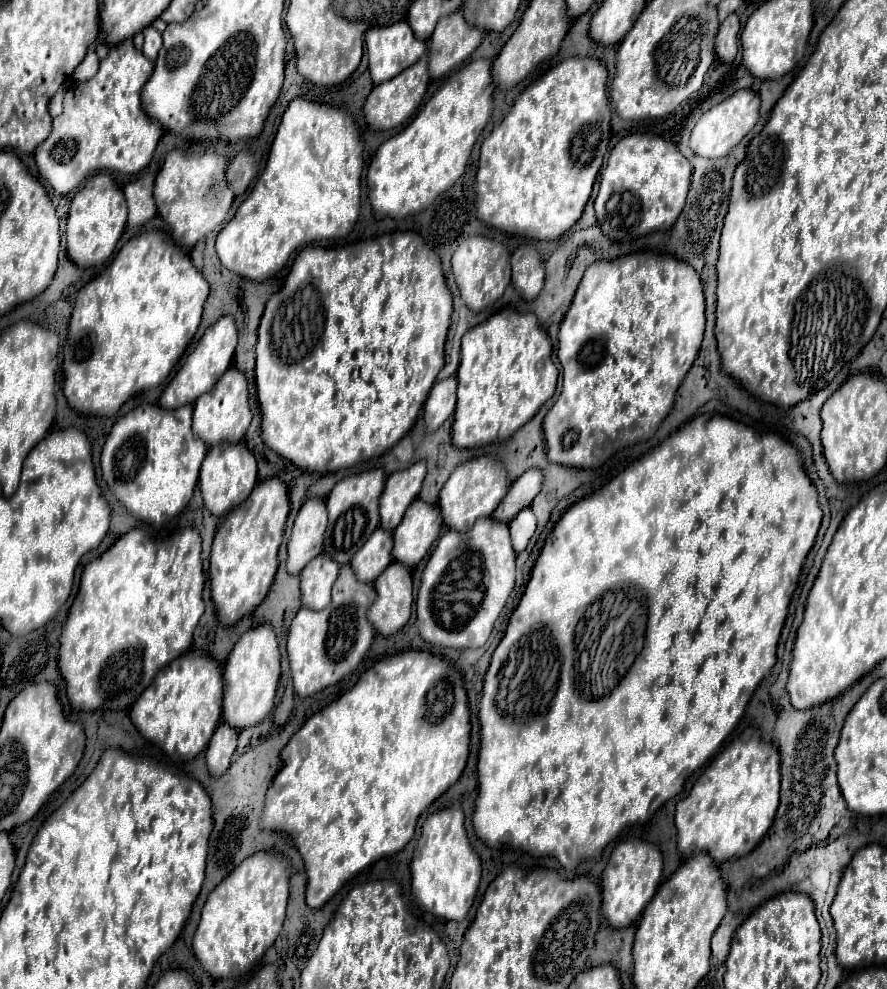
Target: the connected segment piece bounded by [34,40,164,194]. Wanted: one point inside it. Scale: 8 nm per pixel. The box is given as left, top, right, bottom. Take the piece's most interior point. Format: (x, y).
(103, 126)

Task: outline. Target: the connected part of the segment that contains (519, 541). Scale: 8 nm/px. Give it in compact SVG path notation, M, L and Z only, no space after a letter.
M524 508L514 516L514 520L508 524L510 526L510 536L512 536L512 546L516 552L522 552L530 538L536 532L536 516L530 508Z

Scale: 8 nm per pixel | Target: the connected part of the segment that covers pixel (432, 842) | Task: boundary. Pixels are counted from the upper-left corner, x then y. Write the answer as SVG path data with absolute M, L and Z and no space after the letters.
M450 806L426 818L422 826L422 836L414 850L410 872L412 896L420 908L444 920L460 922L466 918L480 884L482 868L480 856L468 842L464 830L464 812L460 806Z

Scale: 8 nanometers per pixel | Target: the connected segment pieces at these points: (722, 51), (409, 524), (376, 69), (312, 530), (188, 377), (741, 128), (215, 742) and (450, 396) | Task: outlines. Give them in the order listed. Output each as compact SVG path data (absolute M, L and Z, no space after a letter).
M730 14L722 24L720 32L716 36L716 54L724 62L732 62L736 52L738 52L738 32L740 32L740 22L736 14Z
M416 498L394 530L394 560L406 566L416 566L436 542L440 528L440 508Z
M398 22L366 32L366 50L372 82L382 84L412 66L426 52L426 44L414 38L408 22Z
M308 498L292 526L288 542L288 572L300 574L304 566L322 552L322 540L326 530L326 504L320 498Z
M222 316L216 324L212 324L204 332L204 336L200 338L196 350L186 356L182 368L176 372L176 376L170 380L170 384L162 392L160 406L164 410L174 410L174 408L184 406L184 404L194 404L194 400L198 396L202 396L206 390L210 390L214 386L214 382L218 382L218 378L232 366L236 340L238 340L236 338L236 324L234 324L232 316Z
M738 90L718 106L710 108L694 126L690 136L690 148L704 158L722 158L726 156L758 122L760 98L754 90Z
M220 724L218 730L214 732L208 750L206 750L206 764L210 774L222 774L226 772L226 768L230 766L230 758L236 750L236 740L238 740L238 730L228 726L228 724Z
M450 376L440 382L436 382L430 390L430 396L424 404L424 422L426 430L434 432L442 426L442 422L454 412L456 408L456 388L458 388L458 378Z

